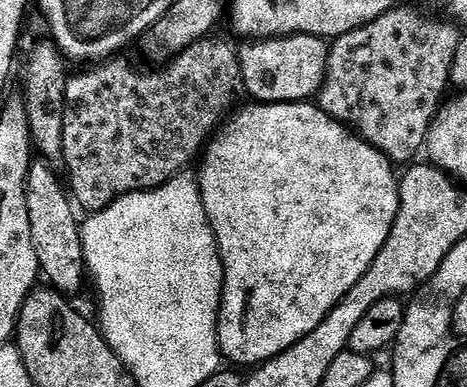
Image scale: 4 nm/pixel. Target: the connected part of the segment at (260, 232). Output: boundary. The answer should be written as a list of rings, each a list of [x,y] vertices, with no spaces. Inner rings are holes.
[[[249,102],[249,105],[236,114],[230,115],[220,125],[219,131],[210,139],[203,155],[201,164],[201,201],[205,207],[205,213],[209,219],[209,225],[213,227],[213,237],[217,239],[217,252],[221,255],[221,265],[225,268],[225,284],[221,287],[221,314],[217,322],[217,345],[221,348],[221,355],[226,361],[233,364],[249,364],[256,366],[265,364],[271,358],[283,354],[295,342],[299,342],[323,318],[327,318],[329,311],[338,304],[367,274],[371,262],[375,262],[375,254],[383,250],[383,242],[387,242],[387,234],[391,234],[391,214],[397,214],[393,206],[387,206],[387,210],[381,210],[379,204],[373,204],[373,198],[363,198],[363,190],[373,190],[373,174],[387,172],[387,165],[391,162],[379,150],[375,150],[365,140],[357,135],[352,128],[346,128],[344,124],[333,120],[321,108],[313,102],[298,102],[296,104],[263,104]],[[365,208],[373,208],[371,214],[365,212]]]

